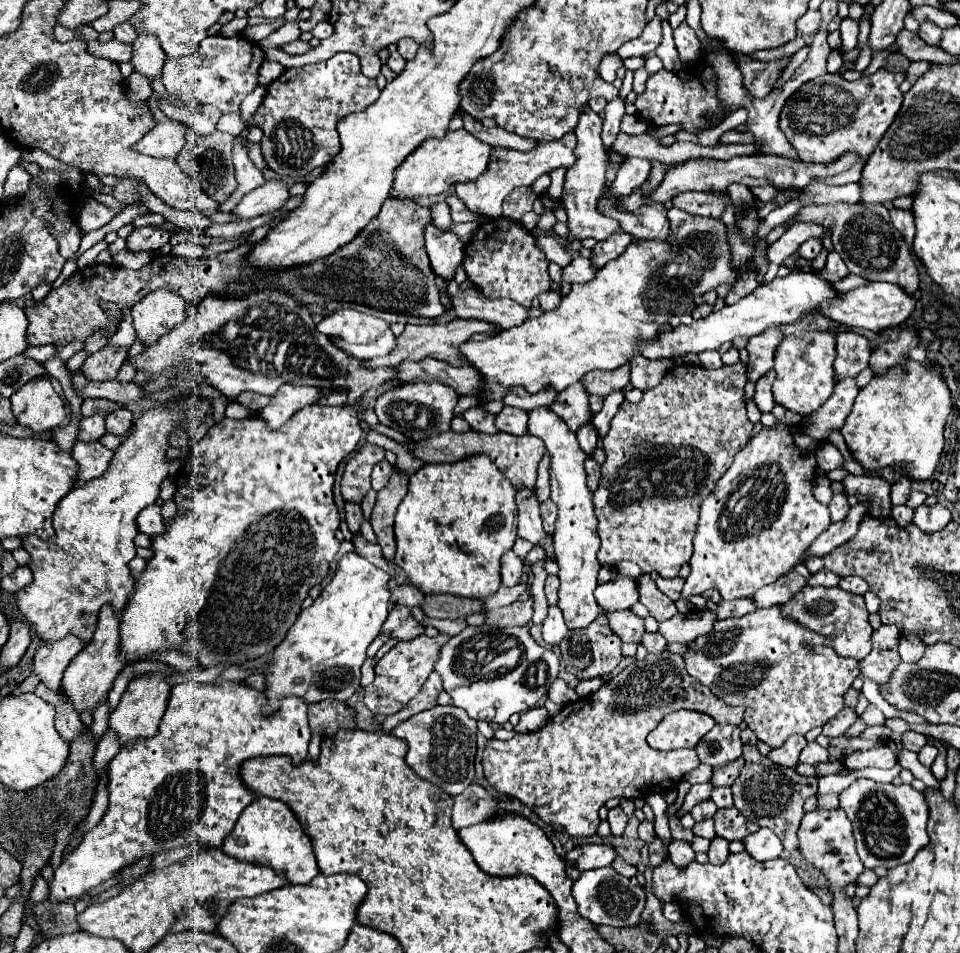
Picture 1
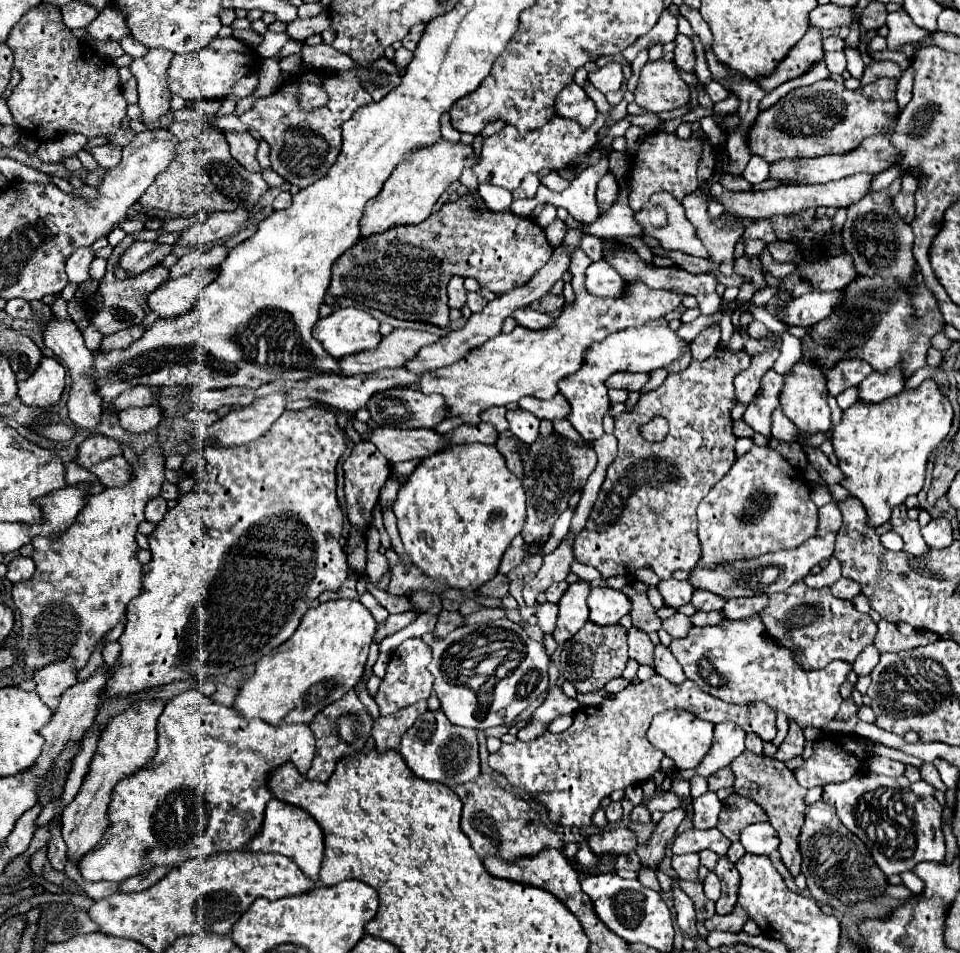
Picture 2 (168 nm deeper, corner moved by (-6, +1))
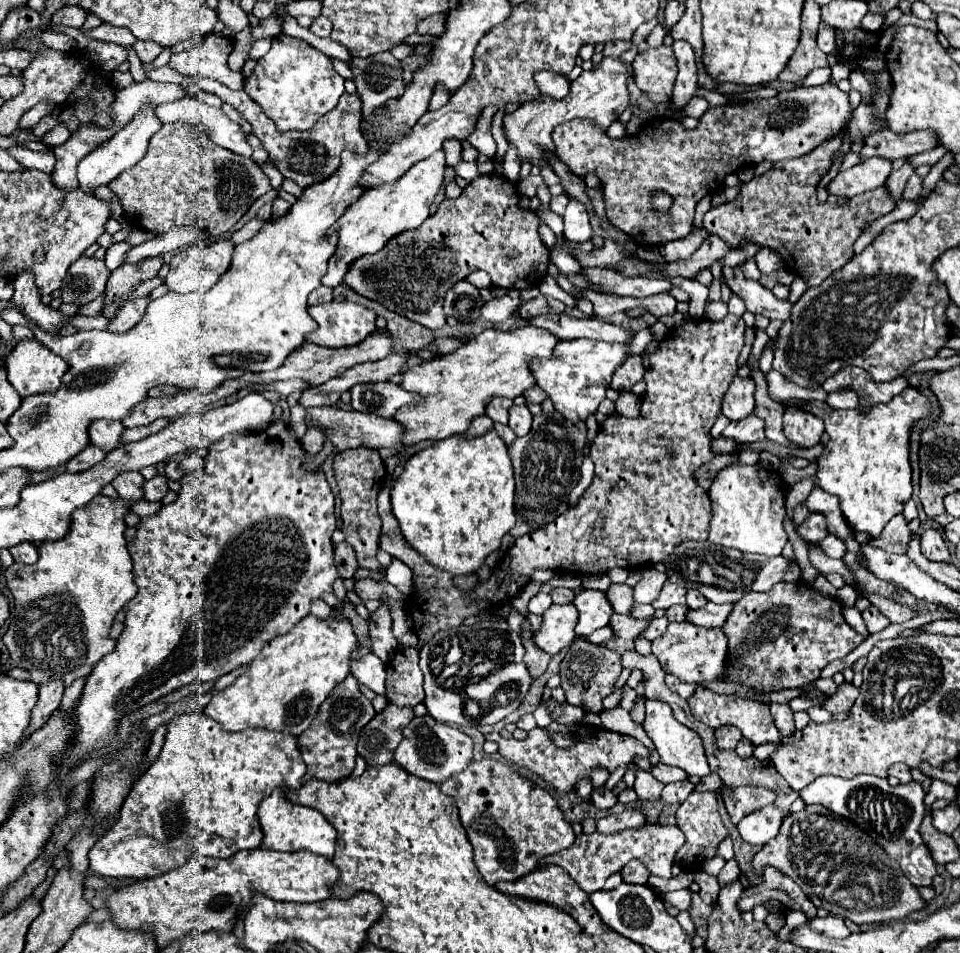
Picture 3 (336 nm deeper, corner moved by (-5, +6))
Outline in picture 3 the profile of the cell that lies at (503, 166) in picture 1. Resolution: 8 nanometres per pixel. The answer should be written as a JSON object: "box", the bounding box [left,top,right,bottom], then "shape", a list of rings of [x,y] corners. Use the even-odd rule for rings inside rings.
{"box":[504,58,628,162],"shape":[[[604,58],[600,64],[594,64],[592,70],[584,70],[570,86],[570,94],[562,100],[540,94],[536,100],[522,104],[516,112],[504,116],[504,136],[518,150],[520,162],[544,160],[554,154],[552,132],[558,124],[568,120],[588,120],[594,128],[606,130],[618,116],[628,108],[628,90],[626,90],[628,68],[620,58]]]}

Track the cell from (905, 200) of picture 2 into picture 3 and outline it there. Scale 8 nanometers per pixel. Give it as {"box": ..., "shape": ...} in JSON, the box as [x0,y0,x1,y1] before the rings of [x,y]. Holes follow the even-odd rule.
{"box":[904,176,922,200],"shape":[[[912,176],[906,184],[906,190],[904,190],[904,200],[916,200],[920,196],[920,190],[922,190],[922,178],[920,176]]]}

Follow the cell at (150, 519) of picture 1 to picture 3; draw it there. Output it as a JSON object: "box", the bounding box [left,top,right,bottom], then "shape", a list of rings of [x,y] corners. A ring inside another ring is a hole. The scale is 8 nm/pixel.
{"box":[144,476,168,502],"shape":[[[156,476],[156,478],[144,482],[144,500],[148,500],[148,502],[162,502],[166,492],[168,492],[168,486],[166,486],[164,476]]]}

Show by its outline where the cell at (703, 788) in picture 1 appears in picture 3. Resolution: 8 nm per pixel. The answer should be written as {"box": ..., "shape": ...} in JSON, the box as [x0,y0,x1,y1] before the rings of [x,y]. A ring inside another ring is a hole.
{"box":[622,860,650,884],"shape":[[[630,860],[624,868],[622,868],[622,878],[624,882],[636,882],[636,884],[646,884],[648,882],[650,872],[646,870],[646,866],[642,866],[642,862],[638,860]]]}

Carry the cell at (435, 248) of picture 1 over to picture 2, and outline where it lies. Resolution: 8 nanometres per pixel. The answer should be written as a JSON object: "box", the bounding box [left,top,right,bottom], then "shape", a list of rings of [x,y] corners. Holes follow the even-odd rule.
{"box":[449,277,467,309],"shape":[[[453,277],[449,281],[449,307],[451,309],[463,309],[467,305],[467,289],[463,287],[463,277]]]}

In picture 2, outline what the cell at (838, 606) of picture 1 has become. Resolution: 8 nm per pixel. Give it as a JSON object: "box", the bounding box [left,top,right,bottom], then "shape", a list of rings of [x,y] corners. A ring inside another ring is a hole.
{"box":[757,581,875,669],"shape":[[[803,581],[781,593],[771,593],[769,603],[757,613],[767,635],[781,647],[791,649],[793,659],[805,669],[823,669],[831,661],[855,661],[857,655],[875,639],[875,621],[867,613],[855,611],[851,601],[835,599],[829,587],[809,589]]]}

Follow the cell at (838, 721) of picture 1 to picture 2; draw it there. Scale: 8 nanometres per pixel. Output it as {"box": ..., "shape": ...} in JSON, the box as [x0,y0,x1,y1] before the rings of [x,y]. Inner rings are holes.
{"box":[837,699,857,719],"shape":[[[843,699],[841,707],[839,707],[839,713],[837,713],[837,719],[849,719],[857,715],[857,705],[853,699]]]}

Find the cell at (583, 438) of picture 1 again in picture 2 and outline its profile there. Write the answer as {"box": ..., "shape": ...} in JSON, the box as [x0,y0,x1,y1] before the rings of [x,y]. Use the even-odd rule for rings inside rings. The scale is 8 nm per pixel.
{"box":[559,323,689,443],"shape":[[[647,323],[643,327],[627,327],[599,343],[593,343],[583,355],[581,369],[559,381],[559,393],[571,405],[567,421],[585,441],[591,443],[599,439],[603,435],[603,415],[608,412],[611,405],[605,381],[617,371],[651,373],[653,369],[667,367],[673,359],[677,359],[683,353],[685,347],[689,347],[689,341],[677,337],[677,333],[667,325],[659,327],[655,323]]]}

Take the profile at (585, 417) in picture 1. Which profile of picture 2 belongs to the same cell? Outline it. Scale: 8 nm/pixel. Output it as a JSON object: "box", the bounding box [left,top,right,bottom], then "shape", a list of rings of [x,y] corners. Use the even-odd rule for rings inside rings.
{"box":[521,395,569,419],"shape":[[[555,395],[553,399],[535,399],[535,397],[523,397],[521,401],[521,409],[527,409],[531,411],[533,415],[537,415],[539,419],[565,419],[567,417],[567,411],[569,411],[569,403],[567,399],[563,399],[563,395]]]}

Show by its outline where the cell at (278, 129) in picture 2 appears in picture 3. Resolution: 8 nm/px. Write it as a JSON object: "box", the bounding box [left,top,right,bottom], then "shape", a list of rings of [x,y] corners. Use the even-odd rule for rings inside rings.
{"box":[194,78,366,188],"shape":[[[194,78],[198,88],[204,92],[214,92],[216,96],[222,98],[222,102],[232,104],[246,122],[252,124],[252,134],[256,138],[260,138],[264,150],[268,152],[270,160],[276,164],[276,168],[280,170],[280,174],[284,178],[294,180],[300,188],[312,186],[314,182],[320,182],[324,178],[328,178],[340,164],[340,154],[344,150],[344,146],[356,150],[356,152],[366,152],[366,140],[362,140],[362,132],[360,132],[360,122],[362,122],[362,100],[358,94],[342,94],[340,102],[334,106],[334,110],[330,110],[328,114],[324,114],[314,128],[298,132],[286,132],[282,134],[274,122],[270,122],[270,118],[266,118],[266,114],[262,114],[262,110],[258,110],[258,102],[254,102],[244,90],[230,90],[224,84],[220,84],[218,80],[210,80],[210,78]]]}

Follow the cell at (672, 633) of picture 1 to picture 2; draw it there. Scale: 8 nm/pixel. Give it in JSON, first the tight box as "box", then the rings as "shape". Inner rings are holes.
{"box":[663,613,691,639],"shape":[[[675,613],[673,617],[665,619],[663,621],[663,629],[675,639],[675,637],[683,637],[687,635],[687,631],[691,629],[691,621],[687,615],[681,615],[681,613]]]}

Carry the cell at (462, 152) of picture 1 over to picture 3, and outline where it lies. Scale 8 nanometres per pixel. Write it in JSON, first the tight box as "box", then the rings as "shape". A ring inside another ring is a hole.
{"box":[322,150,446,288],"shape":[[[438,150],[438,154],[432,154],[430,158],[424,158],[420,162],[416,162],[406,174],[402,174],[396,182],[392,184],[382,184],[382,186],[374,186],[370,190],[366,190],[362,194],[362,198],[358,198],[348,210],[346,214],[334,224],[334,230],[338,230],[338,248],[334,252],[334,256],[328,262],[328,272],[322,278],[324,286],[336,288],[348,266],[364,256],[364,254],[376,254],[378,250],[384,248],[384,244],[406,230],[416,230],[428,216],[428,208],[434,202],[434,196],[438,194],[442,180],[444,180],[444,170],[446,170],[446,154],[444,150]]]}

